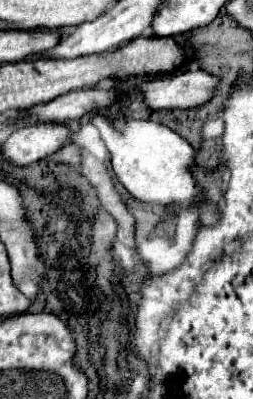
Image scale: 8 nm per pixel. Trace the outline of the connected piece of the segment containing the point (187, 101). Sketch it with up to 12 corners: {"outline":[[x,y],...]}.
{"outline":[[189,68],[143,82],[149,108],[199,108],[219,78]]}

